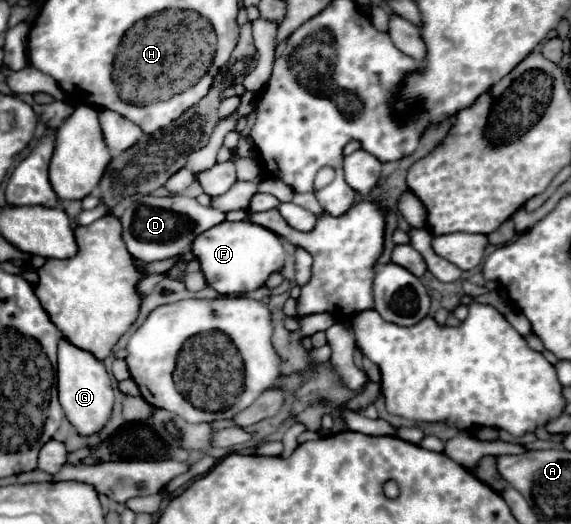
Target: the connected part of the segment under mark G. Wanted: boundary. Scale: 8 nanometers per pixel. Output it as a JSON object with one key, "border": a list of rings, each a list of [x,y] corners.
{"border":[[[60,339],[58,345],[58,401],[66,413],[66,419],[82,437],[98,433],[108,423],[114,405],[114,389],[104,363],[64,339]]]}

